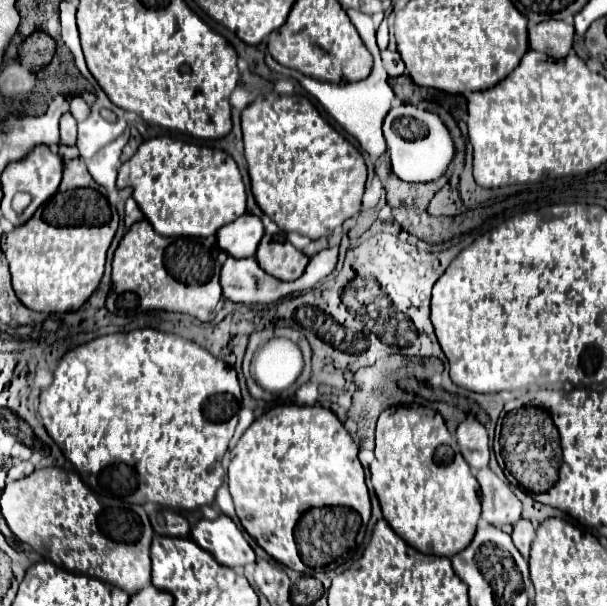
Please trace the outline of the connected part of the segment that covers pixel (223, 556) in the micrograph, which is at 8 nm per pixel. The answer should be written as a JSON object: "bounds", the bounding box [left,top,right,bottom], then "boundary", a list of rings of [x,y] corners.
{"bounds":[190,514,256,568],"boundary":[[[220,514],[216,520],[202,518],[192,528],[190,538],[200,544],[200,548],[210,552],[222,566],[236,568],[256,562],[252,546],[246,542],[236,522],[224,514]]]}

